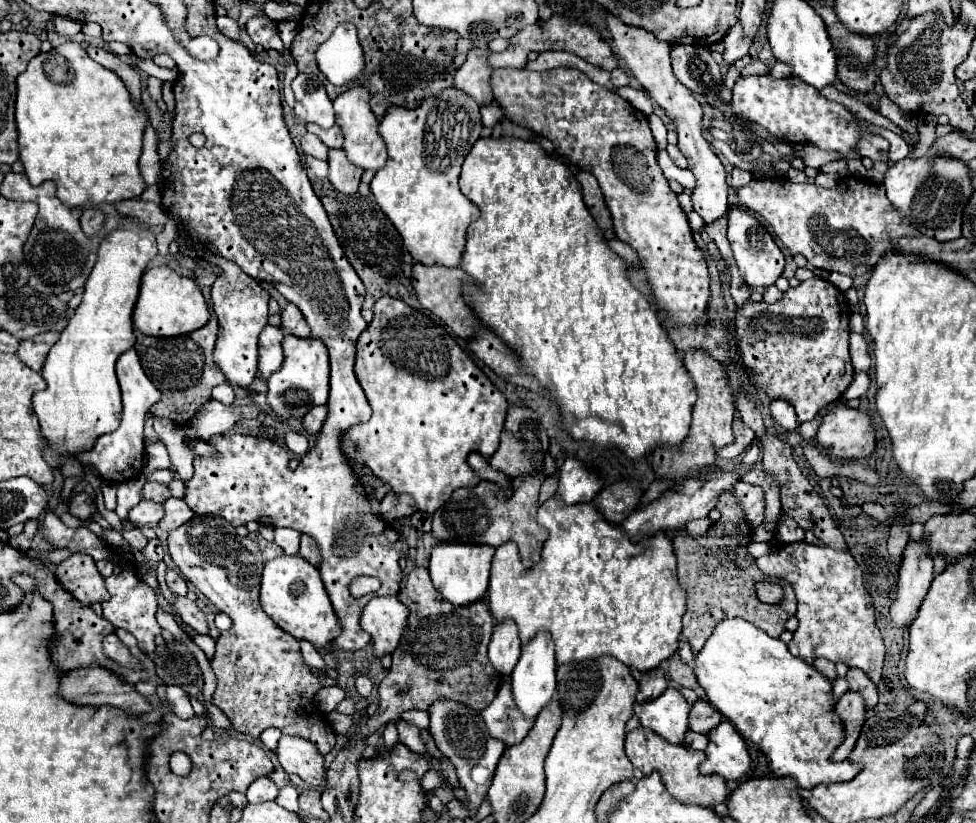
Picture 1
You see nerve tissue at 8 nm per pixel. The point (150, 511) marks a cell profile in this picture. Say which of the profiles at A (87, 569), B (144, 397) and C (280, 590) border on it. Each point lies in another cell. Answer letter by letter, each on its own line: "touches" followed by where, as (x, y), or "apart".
A: apart
B: apart
C: apart

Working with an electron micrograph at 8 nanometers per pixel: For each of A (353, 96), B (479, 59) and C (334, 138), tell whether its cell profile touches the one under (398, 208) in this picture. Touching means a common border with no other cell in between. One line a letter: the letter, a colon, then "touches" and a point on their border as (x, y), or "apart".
A: touches (385, 146)
B: touches (467, 94)
C: apart

